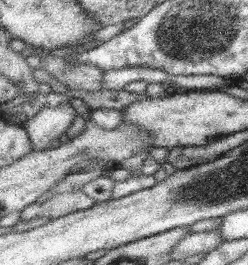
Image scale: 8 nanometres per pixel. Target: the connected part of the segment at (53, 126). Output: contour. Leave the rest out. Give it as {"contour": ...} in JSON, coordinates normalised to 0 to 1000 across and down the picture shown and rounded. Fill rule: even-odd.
{"contour":[[[278,385],[206,408],[173,400],[93,475],[125,540],[121,570],[198,555],[206,532],[258,506],[306,434]]]}

